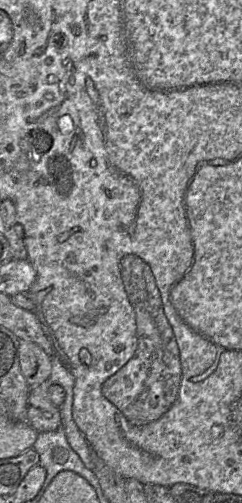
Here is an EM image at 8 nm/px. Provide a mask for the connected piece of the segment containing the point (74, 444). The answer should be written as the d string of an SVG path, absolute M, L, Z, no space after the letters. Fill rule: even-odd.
M67 390L67 399L64 399L63 404L59 407L61 425L63 426L67 441L71 448L77 453L84 465L93 471L91 447L73 419L72 407L73 390Z

